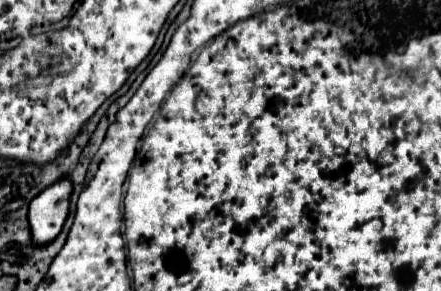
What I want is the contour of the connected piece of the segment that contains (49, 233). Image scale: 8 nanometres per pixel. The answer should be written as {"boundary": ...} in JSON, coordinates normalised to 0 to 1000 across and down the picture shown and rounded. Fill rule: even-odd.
{"boundary":[[[143,612],[107,639],[88,674],[79,674],[79,687],[70,687],[66,770],[79,838],[107,838],[138,797],[156,735],[161,660],[166,625]]]}

